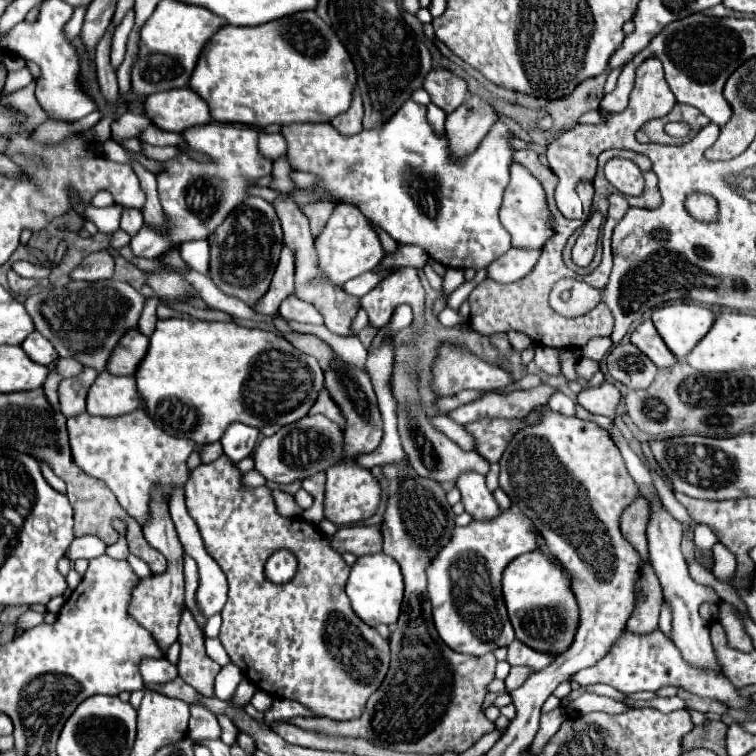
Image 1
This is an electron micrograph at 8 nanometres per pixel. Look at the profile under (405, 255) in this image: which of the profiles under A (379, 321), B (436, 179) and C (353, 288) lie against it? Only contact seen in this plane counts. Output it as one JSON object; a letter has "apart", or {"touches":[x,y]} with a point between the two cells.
{"A":{"touches":[404,266]},"B":{"touches":[416,244]},"C":{"touches":[381,271]}}

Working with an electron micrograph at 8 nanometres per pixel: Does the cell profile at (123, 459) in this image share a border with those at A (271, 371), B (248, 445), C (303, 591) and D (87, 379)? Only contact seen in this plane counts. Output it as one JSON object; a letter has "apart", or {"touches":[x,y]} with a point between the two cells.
{"A":{"touches":[164,430]},"B":"apart","C":{"touches":[187,481]},"D":{"touches":[76,415]}}

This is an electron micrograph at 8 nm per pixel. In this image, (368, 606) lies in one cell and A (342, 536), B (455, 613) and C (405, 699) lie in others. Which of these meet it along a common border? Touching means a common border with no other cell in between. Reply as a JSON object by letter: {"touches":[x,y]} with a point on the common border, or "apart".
{"A":{"touches":[370,554]},"B":"apart","C":{"touches":[403,581]}}

